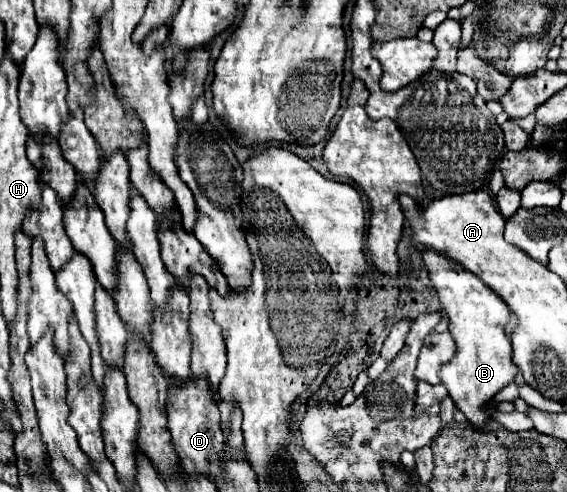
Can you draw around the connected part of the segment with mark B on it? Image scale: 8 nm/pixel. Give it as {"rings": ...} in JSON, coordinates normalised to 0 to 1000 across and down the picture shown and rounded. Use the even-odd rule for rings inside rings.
{"rings":[[[764,506],[750,510],[746,526],[760,575],[771,587],[778,620],[792,644],[792,677],[806,697],[802,730],[781,742],[774,758],[778,778],[792,795],[802,827],[817,835],[827,860],[848,876],[848,868],[855,868],[855,860],[866,852],[873,803],[905,778],[912,762],[912,750],[901,738],[901,689],[891,681],[891,661],[898,657],[901,632],[866,583],[859,583],[841,559],[810,535]]]}

